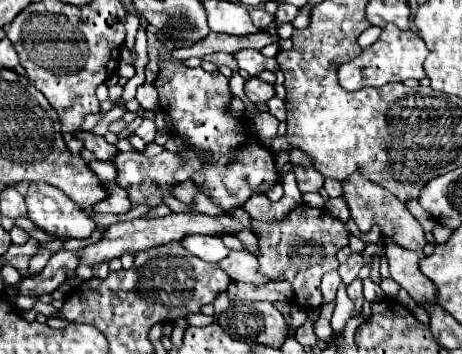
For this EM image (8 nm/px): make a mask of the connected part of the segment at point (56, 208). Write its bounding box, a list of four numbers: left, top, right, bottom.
[26,184,94,238]

